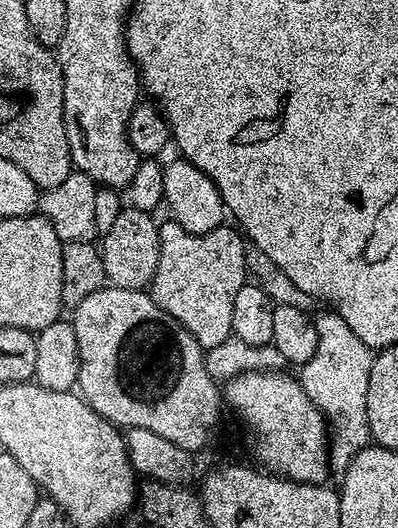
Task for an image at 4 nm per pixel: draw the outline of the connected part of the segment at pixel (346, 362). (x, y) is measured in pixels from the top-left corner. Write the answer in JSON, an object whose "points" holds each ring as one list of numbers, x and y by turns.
{"points":[[326,309,313,320,319,335,318,347,312,358,299,368,298,380,311,402,325,417,330,432,329,468,336,471,336,457,340,457,344,449,352,449,353,458,371,442,369,420,366,418,366,395,374,353,335,310]]}

